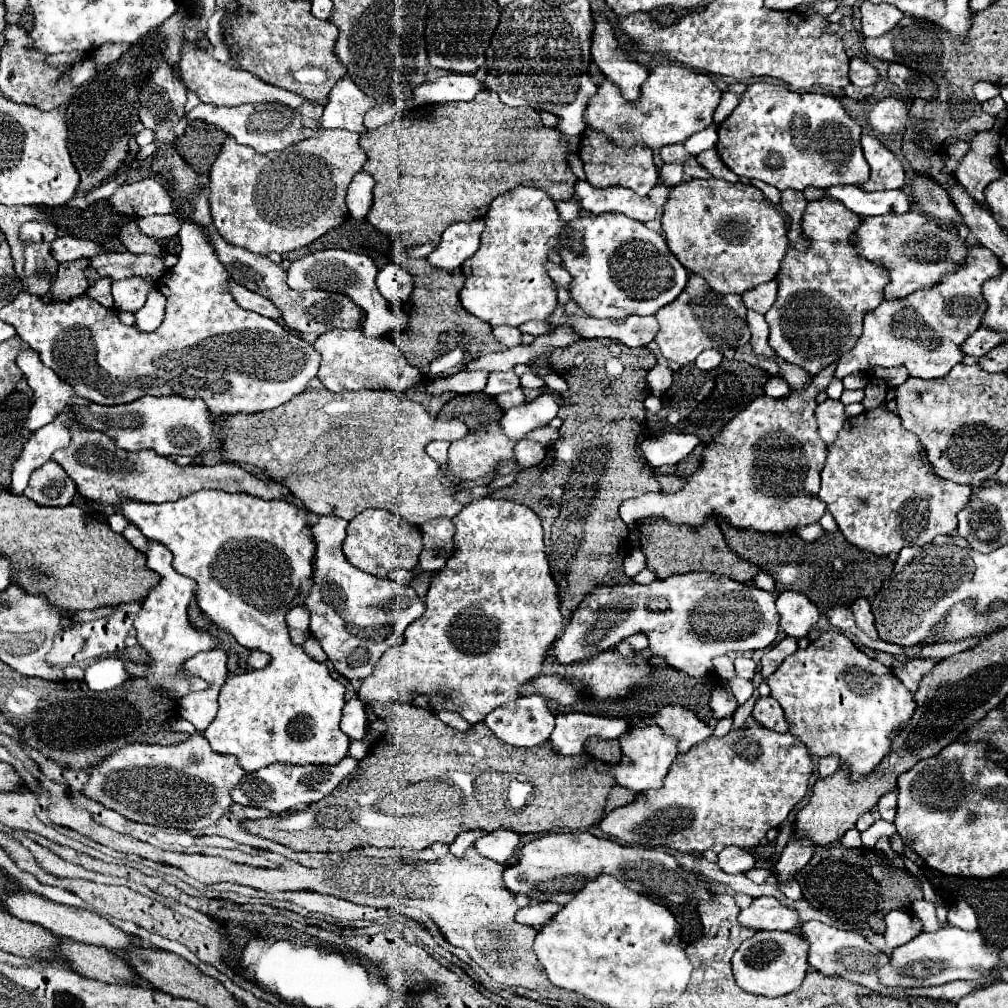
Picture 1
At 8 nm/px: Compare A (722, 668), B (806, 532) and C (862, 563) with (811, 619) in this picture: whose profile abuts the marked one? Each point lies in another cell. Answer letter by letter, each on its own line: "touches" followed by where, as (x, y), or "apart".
A: apart
B: apart
C: touches (805, 596)

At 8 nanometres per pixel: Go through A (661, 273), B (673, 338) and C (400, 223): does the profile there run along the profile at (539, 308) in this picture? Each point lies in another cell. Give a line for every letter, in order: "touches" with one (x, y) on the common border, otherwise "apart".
A: touches (581, 241)
B: apart
C: touches (518, 186)

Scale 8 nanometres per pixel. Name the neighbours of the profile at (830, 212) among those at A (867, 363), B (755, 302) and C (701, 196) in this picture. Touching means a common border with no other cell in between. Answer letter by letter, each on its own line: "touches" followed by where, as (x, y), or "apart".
A: touches (862, 328)
B: touches (776, 295)
C: touches (781, 261)

